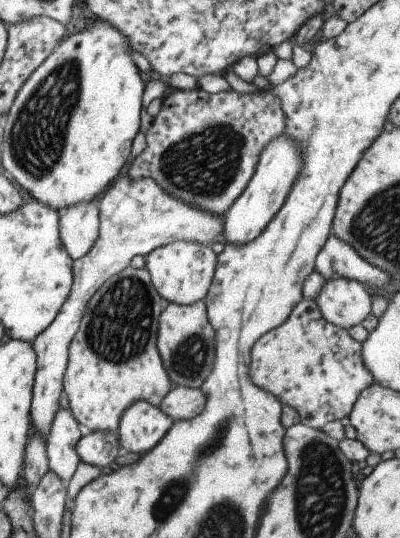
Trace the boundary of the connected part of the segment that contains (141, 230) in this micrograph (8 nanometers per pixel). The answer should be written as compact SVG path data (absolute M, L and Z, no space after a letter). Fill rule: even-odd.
M126 172L115 178L98 202L98 241L93 243L93 247L84 257L71 263L72 283L64 303L52 323L31 341L36 371L31 389L30 431L34 432L34 435L40 435L44 441L50 431L50 423L60 407L61 394L64 393L62 375L68 363L68 347L78 329L86 304L94 292L110 276L128 267L130 259L136 255L145 257L153 249L180 240L211 245L222 235L224 215L212 215L198 207L190 207L190 203L182 203L174 195L168 195L155 181L146 178L132 181L128 179Z

